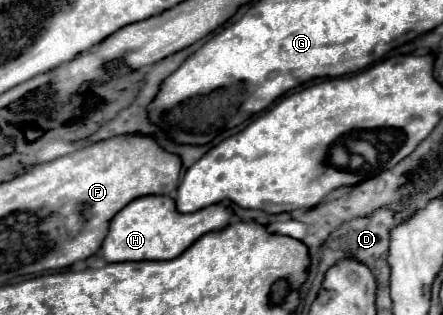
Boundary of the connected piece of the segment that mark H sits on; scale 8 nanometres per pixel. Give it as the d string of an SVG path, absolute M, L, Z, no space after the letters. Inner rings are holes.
M146 195L128 203L110 223L110 233L104 239L102 255L106 261L150 261L150 259L174 259L184 253L198 237L210 231L224 229L234 211L222 203L208 205L194 213L180 213L176 201L168 195Z

